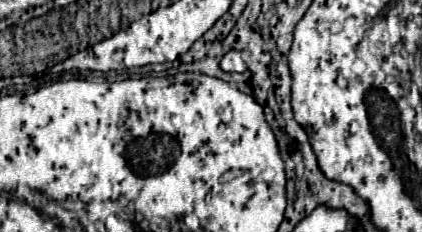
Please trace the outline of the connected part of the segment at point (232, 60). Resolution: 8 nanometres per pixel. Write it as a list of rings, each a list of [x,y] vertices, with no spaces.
[[[229,50],[229,52],[223,56],[223,60],[221,60],[221,68],[223,68],[225,72],[245,72],[245,70],[247,70],[247,66],[245,66],[239,50]]]

